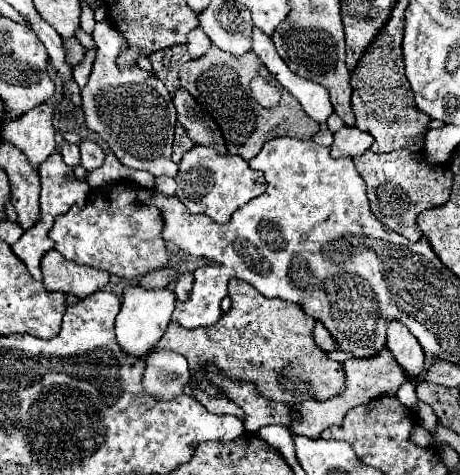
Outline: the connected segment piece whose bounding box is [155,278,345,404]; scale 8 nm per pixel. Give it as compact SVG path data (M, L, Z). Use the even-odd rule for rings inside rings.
M237 278L229 280L229 298L231 310L225 312L217 324L185 330L183 326L177 326L177 322L171 322L163 338L155 346L155 350L165 348L179 352L181 356L187 358L191 374L195 376L197 390L215 398L225 396L223 390L219 390L209 382L207 366L215 366L217 374L221 374L223 378L239 382L247 380L255 384L255 388L263 394L263 398L277 400L283 404L297 404L307 398L329 400L341 394L341 390L345 390L343 364L331 360L327 352L313 342L315 318L309 318L309 314L305 314L301 306L285 300L265 298L253 286ZM279 372L281 376L289 376L291 380L309 384L309 392L301 394L285 390L279 384Z

